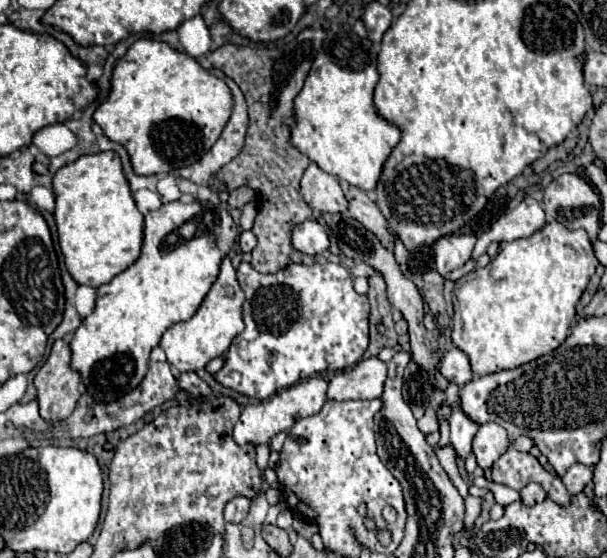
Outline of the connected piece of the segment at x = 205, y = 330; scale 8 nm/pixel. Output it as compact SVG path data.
M224 256L220 262L220 272L218 278L214 280L210 292L206 294L204 302L196 310L196 314L186 320L170 326L162 340L160 348L166 352L168 362L178 370L178 372L190 372L190 370L200 370L204 368L212 358L222 356L232 340L244 330L242 322L242 302L244 302L244 292L240 284L236 282L236 270L230 264L230 256Z

